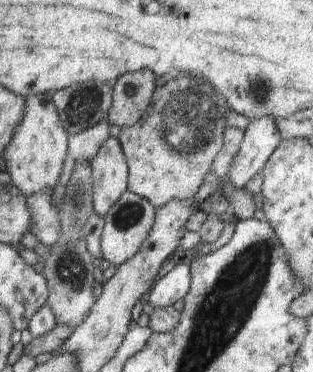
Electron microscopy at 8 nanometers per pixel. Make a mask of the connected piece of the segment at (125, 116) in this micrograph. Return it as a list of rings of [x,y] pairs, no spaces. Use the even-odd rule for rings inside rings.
[[[150,71],[122,75],[113,85],[112,102],[107,115],[108,123],[120,128],[136,125],[150,106],[155,87],[162,87],[164,84],[164,77],[154,77],[154,73]]]

